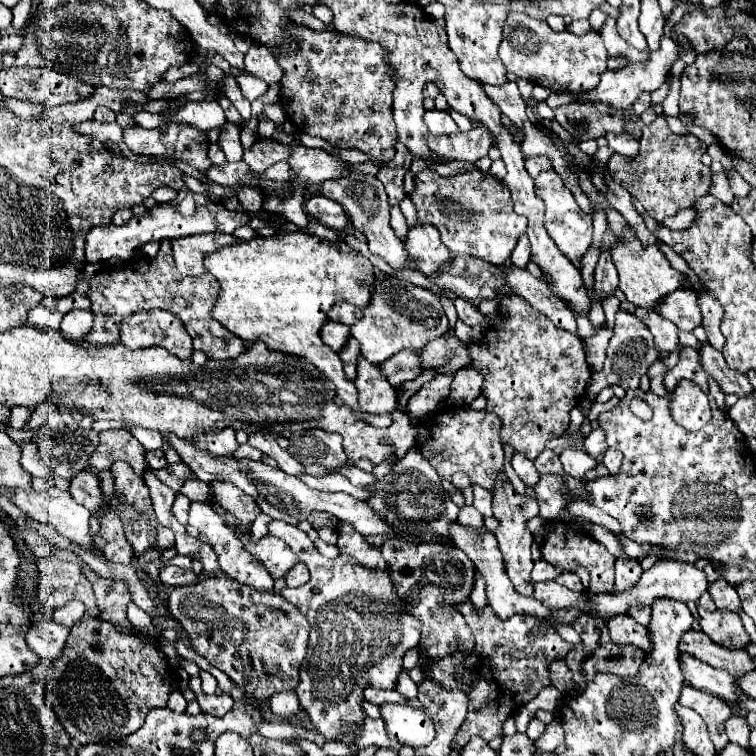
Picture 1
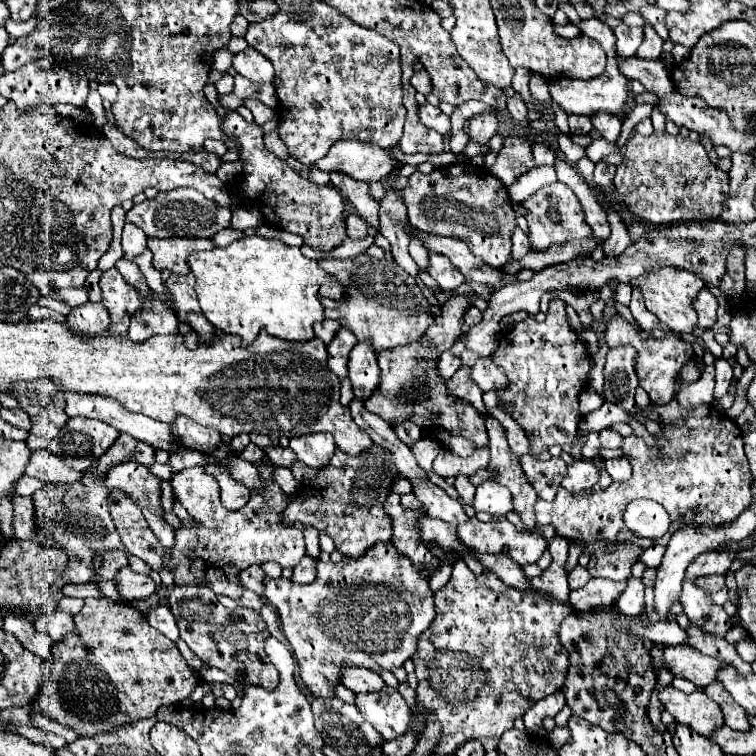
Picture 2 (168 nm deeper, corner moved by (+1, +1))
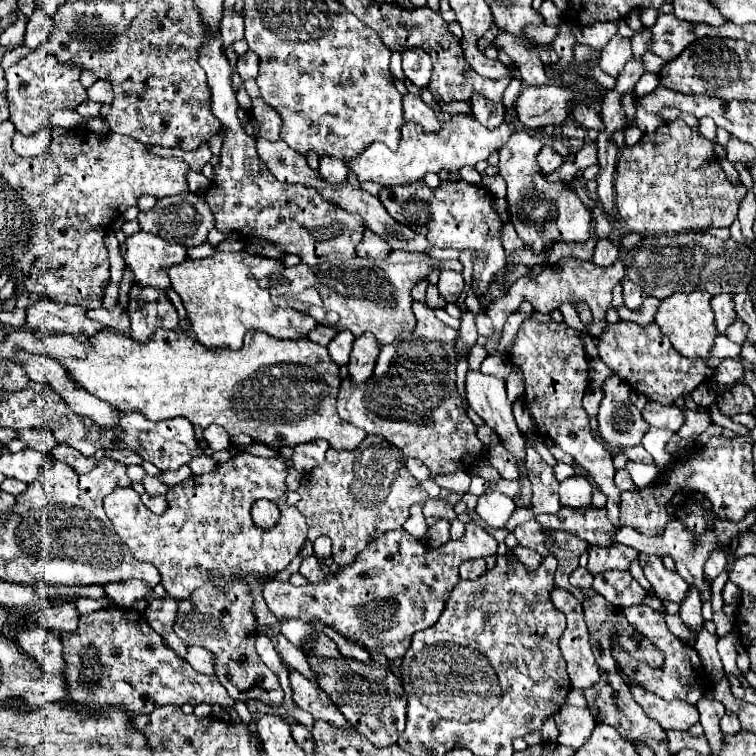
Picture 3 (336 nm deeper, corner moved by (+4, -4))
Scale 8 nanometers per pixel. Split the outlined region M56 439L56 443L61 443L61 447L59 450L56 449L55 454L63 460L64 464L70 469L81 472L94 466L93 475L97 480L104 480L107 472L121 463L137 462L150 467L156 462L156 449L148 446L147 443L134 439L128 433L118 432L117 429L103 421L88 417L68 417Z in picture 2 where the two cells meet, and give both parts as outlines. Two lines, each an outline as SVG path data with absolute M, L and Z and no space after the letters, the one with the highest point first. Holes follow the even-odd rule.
M71 416L56 436L61 447L55 454L68 468L85 472L95 466L96 459L108 451L118 435L117 429L103 421Z
M119 432L108 451L96 459L93 475L97 480L104 480L112 467L127 462L137 462L150 467L156 462L155 450L128 433Z

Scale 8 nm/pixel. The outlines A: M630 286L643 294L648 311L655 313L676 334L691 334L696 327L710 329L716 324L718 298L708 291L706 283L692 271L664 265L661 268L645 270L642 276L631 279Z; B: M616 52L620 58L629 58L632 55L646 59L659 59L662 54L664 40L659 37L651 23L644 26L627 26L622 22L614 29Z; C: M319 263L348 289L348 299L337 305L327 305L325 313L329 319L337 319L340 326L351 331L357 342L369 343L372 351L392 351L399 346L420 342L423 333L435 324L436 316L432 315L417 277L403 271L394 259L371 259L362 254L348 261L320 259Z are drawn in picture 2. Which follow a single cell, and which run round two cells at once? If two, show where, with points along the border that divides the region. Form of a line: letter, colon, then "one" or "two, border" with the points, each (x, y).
A: two, border (705, 288), (691, 301), (697, 317), (696, 326)
B: two, border (643, 26), (643, 40), (638, 46), (637, 53)
C: one

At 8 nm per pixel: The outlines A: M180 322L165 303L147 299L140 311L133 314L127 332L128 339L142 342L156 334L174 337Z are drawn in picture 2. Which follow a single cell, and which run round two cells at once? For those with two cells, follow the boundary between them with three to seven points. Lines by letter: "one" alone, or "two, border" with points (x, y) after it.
A: one

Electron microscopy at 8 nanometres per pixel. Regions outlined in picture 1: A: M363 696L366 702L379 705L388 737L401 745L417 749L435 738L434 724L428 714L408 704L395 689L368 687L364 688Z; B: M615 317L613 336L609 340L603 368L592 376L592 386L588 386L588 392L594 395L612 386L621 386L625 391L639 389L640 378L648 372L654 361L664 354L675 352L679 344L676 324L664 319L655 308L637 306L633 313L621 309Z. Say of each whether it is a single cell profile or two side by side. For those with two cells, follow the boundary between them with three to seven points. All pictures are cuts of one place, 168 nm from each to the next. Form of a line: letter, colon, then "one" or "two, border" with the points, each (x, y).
A: two, border (406, 703), (385, 702), (379, 705)
B: two, border (632, 313), (647, 327), (654, 346), (662, 354)

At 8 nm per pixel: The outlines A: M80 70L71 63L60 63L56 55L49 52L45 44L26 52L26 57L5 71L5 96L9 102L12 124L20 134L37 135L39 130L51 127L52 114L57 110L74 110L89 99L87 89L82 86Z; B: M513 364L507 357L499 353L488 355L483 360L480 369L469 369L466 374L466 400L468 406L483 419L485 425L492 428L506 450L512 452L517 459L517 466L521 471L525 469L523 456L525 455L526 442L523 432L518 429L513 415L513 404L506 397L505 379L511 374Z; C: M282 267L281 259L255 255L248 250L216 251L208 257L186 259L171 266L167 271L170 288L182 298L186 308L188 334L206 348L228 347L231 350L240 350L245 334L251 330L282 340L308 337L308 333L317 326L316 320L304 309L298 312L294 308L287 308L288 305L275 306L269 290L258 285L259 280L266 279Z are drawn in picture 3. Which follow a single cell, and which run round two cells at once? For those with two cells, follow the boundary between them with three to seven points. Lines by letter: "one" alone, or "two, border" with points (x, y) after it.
A: one
B: two, border (478, 369), (486, 374), (499, 376), (504, 379)
C: one

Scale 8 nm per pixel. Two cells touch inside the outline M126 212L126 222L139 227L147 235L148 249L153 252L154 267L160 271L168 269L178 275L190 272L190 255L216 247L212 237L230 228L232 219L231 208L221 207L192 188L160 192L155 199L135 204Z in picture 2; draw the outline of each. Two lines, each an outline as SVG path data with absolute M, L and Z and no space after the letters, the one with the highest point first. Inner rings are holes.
M192 188L160 192L155 199L135 204L130 211L126 212L126 222L139 227L139 230L144 231L148 238L212 238L219 232L230 228L232 219L231 208L221 207Z
M166 237L148 238L148 249L153 252L153 265L157 270L168 269L178 275L190 272L190 255L214 249L212 238Z

